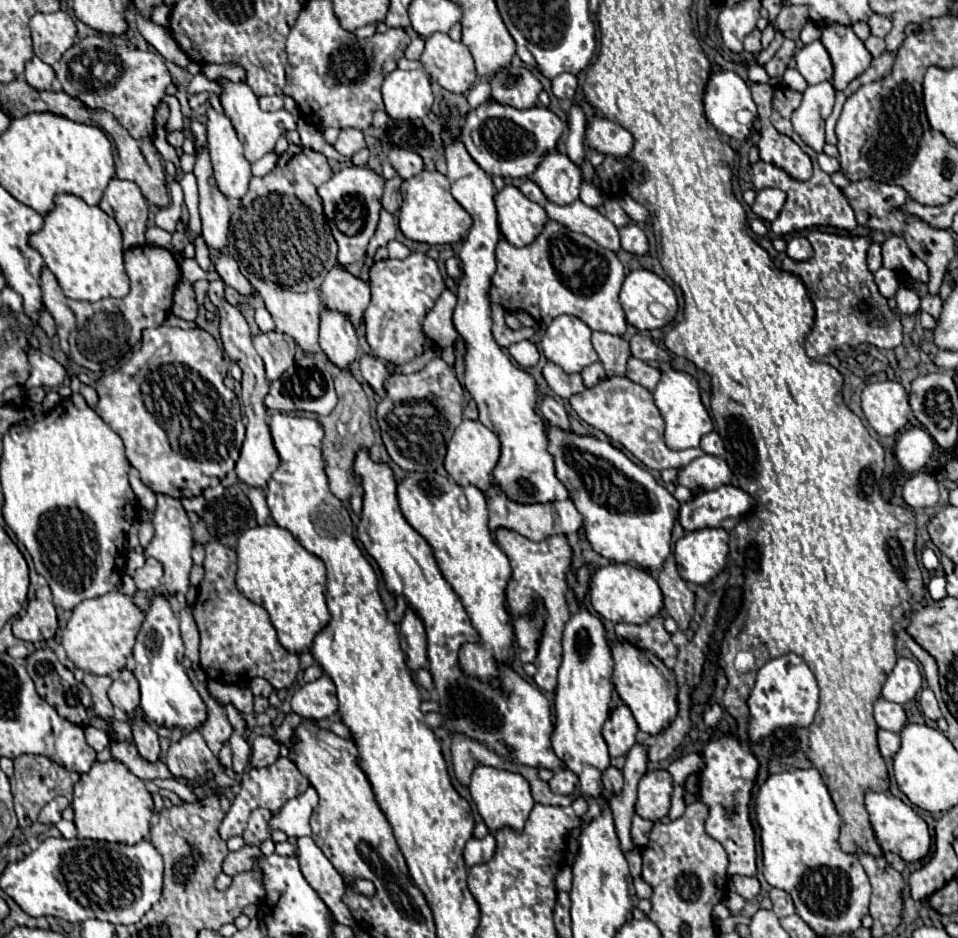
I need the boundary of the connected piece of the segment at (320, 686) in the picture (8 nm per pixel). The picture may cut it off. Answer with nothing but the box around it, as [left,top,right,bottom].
[291,675,337,719]

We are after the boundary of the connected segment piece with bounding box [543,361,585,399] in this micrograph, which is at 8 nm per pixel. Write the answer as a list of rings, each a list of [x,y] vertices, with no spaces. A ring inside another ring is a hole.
[[[547,361],[545,367],[543,367],[543,377],[547,381],[547,385],[553,389],[553,393],[557,393],[559,397],[563,399],[569,399],[573,393],[579,393],[583,391],[583,381],[581,381],[581,375],[567,375],[563,373],[563,369],[559,369],[559,365]]]

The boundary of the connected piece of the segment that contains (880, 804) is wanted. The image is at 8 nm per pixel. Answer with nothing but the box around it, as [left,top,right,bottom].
[865,791,931,861]

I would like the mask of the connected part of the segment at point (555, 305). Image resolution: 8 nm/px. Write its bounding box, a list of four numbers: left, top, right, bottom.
[491,221,627,335]

